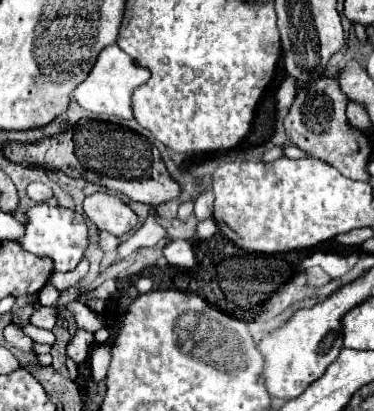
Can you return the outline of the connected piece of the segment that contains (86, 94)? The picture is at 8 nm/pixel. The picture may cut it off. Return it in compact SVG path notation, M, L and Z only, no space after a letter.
M110 45L110 47L102 49L102 53L98 55L98 61L94 63L88 77L82 81L82 85L78 85L72 91L72 97L76 99L76 103L82 109L86 109L90 113L98 113L98 115L106 113L106 115L116 115L122 119L132 119L134 115L132 115L132 107L130 107L130 95L148 77L150 77L150 73L146 69L142 69L140 65L136 65L136 61L132 61L118 45Z

